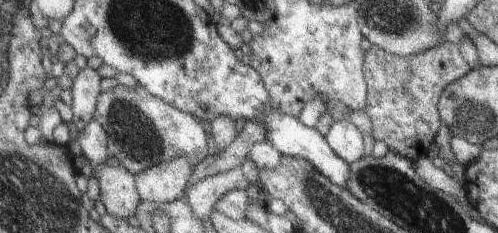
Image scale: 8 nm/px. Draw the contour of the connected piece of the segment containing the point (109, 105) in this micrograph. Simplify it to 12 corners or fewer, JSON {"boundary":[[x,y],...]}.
{"boundary":[[141,84],[103,92],[96,119],[134,174],[209,157],[206,121]]}

